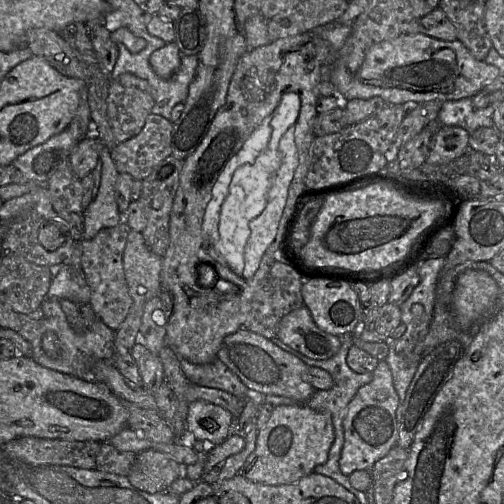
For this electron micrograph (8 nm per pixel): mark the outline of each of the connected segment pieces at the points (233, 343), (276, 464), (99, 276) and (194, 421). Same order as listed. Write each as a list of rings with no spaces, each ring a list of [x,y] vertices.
[[[243,327],[224,338],[217,353],[217,359],[221,360],[253,393],[306,401],[316,391],[304,380],[304,372],[308,365],[279,348],[271,340]]]
[[[276,406],[265,426],[259,430],[255,450],[239,474],[253,482],[272,486],[295,483],[327,461],[334,439],[330,414],[305,406]]]
[[[122,220],[114,227],[101,229],[92,239],[81,244],[81,267],[90,288],[89,305],[107,327],[116,331],[129,313],[132,298],[123,266],[123,253],[131,228]]]
[[[204,400],[188,405],[186,430],[197,440],[221,444],[232,434],[233,422],[232,414],[219,405]]]

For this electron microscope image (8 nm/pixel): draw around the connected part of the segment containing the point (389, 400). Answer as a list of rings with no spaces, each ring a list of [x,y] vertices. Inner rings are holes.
[[[380,360],[372,373],[371,382],[360,387],[349,402],[343,420],[344,444],[339,466],[346,476],[356,470],[371,471],[375,463],[396,445],[398,439],[396,410],[400,401],[387,362]]]

